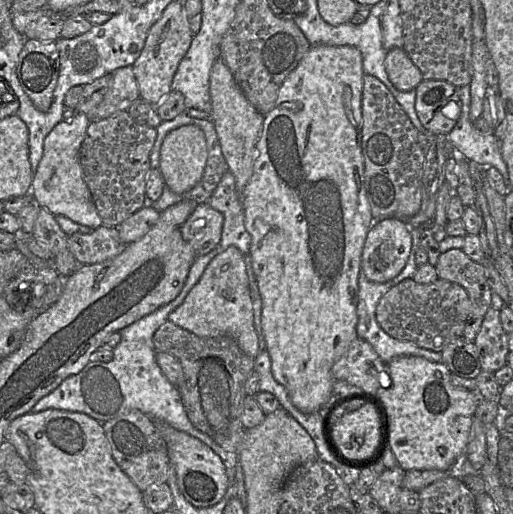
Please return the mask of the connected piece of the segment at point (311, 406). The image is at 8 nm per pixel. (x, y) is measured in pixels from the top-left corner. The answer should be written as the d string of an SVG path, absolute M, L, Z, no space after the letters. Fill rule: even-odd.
M320 44L320 45L311 46L310 49L303 56L303 58L299 61L295 69L291 71L288 74L288 76L284 79L283 83L281 84L278 90L278 95L275 100L273 109L270 112L268 112L266 115L264 115L263 128L256 144L256 158L253 164L253 173L242 193L242 207L245 212L245 226L246 226L246 230L251 236L250 255L252 257L252 268L255 274L255 279L257 281L257 285L259 288L259 293L260 293L261 301L262 301L261 327L262 327L263 335L266 341L266 350L269 353L270 358L271 358L271 372L275 380L286 388L293 405L304 413L317 412L329 400L330 395L331 395L332 384L335 381L331 374L332 366L348 350L351 343L356 338L358 338L357 331L356 331L357 321L358 321L358 317L357 317L358 277L359 277L359 273L361 269L362 251L363 251L363 246L364 246L364 243L365 243L365 240L366 240L366 237L370 228L372 227L375 221L381 221L381 220L374 220L374 218L372 217L370 206L367 201L364 183L363 183L364 165L363 165L363 153L362 153L362 144L361 144L361 128L362 128L361 99L362 99L364 74L365 73L363 72L363 69L362 69L362 55L358 48L353 47L353 46L348 46L348 45L329 46L329 45ZM283 102L290 103L291 105L294 106L294 109L282 108L281 104Z

